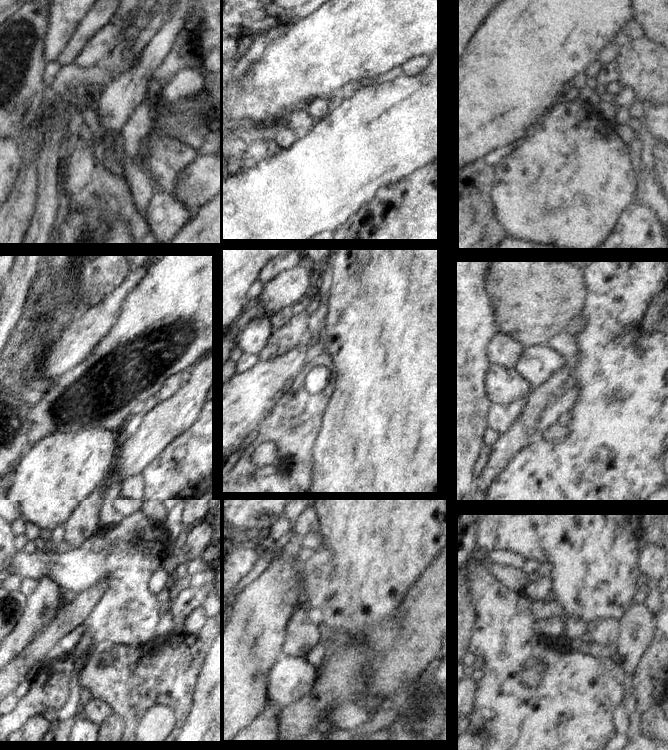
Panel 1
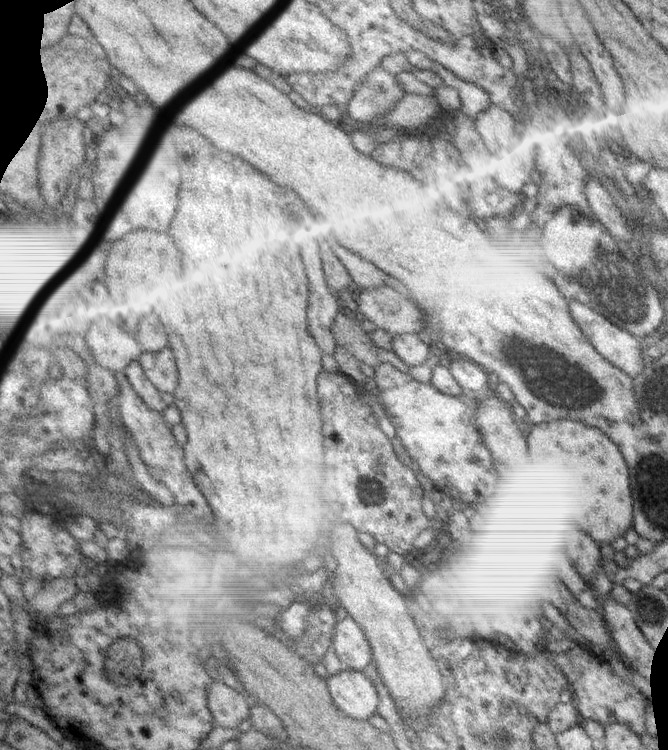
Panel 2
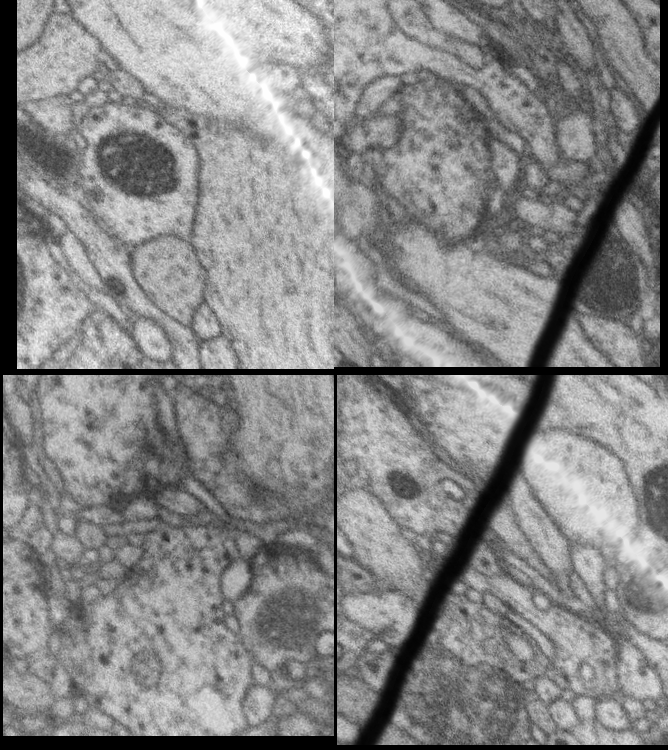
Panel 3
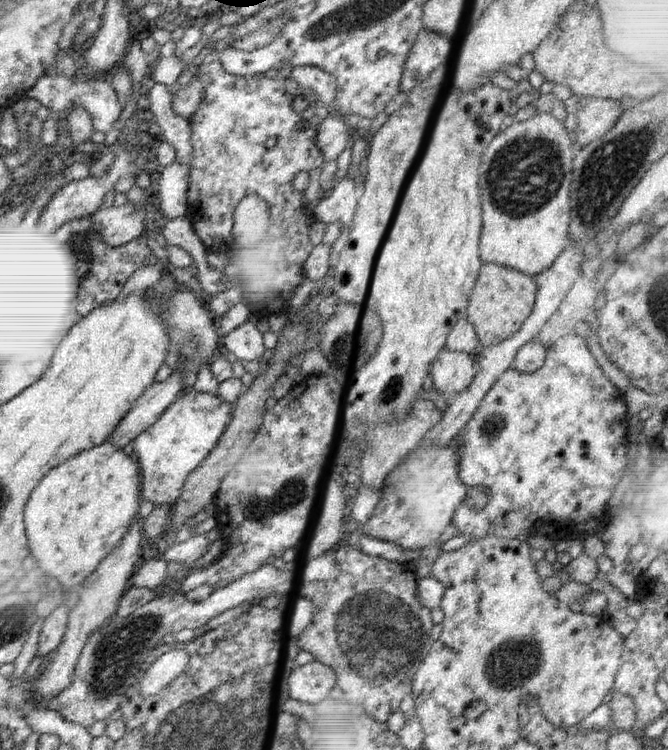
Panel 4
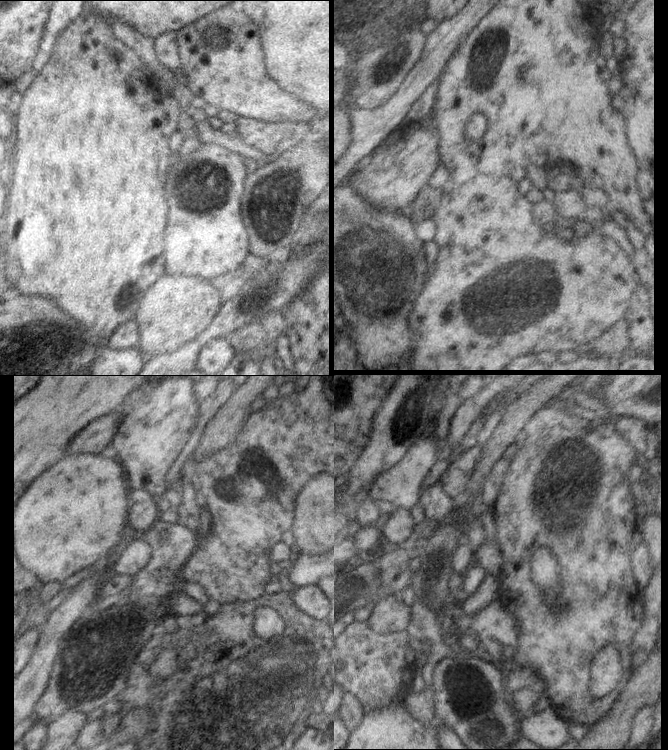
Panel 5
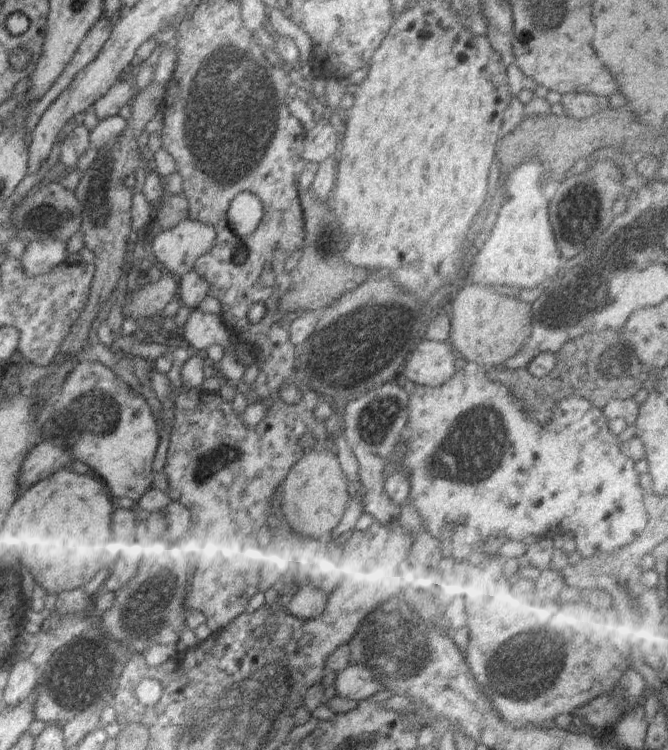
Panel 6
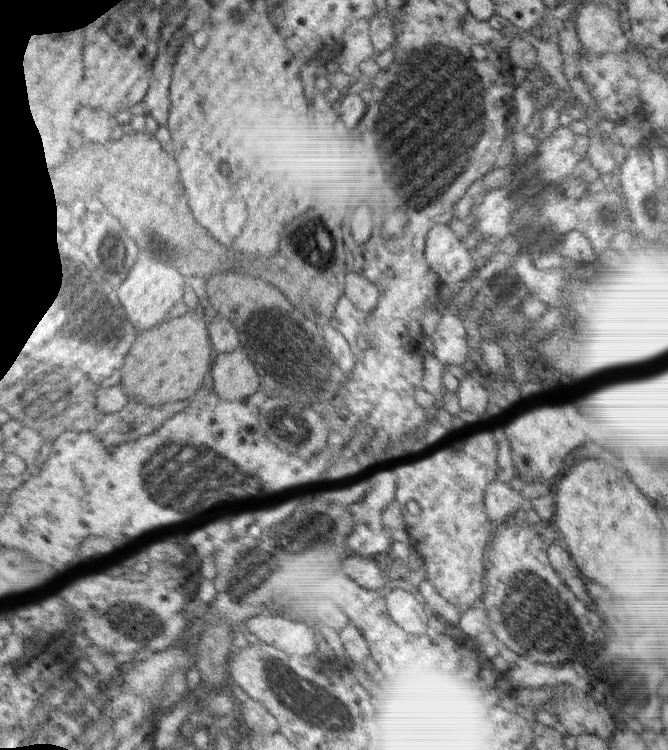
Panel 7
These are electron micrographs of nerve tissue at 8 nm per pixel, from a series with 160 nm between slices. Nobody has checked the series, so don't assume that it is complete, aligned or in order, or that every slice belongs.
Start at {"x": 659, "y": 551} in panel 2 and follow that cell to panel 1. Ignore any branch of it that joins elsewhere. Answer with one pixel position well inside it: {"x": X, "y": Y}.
{"x": 127, "y": 555}

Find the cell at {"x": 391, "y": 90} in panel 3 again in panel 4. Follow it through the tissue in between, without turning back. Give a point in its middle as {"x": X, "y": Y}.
{"x": 322, "y": 83}

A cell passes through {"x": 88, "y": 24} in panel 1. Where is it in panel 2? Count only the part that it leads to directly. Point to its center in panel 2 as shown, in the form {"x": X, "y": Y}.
{"x": 542, "y": 10}

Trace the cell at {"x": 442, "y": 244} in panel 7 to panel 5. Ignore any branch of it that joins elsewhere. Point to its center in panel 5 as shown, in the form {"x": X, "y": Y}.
{"x": 498, "y": 631}

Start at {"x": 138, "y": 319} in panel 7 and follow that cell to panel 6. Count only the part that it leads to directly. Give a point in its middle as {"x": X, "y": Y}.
{"x": 522, "y": 252}

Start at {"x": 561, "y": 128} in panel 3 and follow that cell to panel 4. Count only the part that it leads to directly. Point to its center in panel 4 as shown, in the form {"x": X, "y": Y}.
{"x": 58, "y": 93}

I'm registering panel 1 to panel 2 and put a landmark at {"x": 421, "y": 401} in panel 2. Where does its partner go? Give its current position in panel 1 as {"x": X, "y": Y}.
{"x": 231, "y": 390}

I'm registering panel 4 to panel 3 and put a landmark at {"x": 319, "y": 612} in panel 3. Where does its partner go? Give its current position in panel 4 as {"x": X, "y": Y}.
{"x": 354, "y": 629}

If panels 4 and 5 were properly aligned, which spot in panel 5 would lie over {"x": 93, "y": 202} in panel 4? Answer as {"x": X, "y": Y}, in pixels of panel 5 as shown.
{"x": 399, "y": 581}

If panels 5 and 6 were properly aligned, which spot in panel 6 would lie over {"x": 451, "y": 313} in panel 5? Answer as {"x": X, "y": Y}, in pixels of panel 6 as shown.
{"x": 479, "y": 679}

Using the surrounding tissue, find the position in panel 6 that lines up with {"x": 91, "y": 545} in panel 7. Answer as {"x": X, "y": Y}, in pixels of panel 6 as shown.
{"x": 556, "y": 528}

